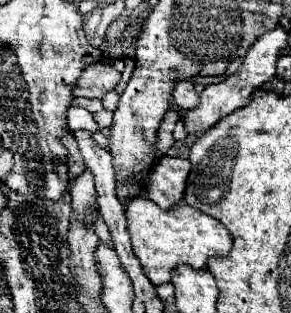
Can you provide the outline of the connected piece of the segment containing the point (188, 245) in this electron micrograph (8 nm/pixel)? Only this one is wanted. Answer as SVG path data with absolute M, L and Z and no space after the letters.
M135 197L127 205L127 229L131 233L133 253L153 285L169 283L171 271L177 265L205 269L211 257L225 257L233 247L233 237L225 225L187 203L177 205L173 211L163 211L151 199Z

